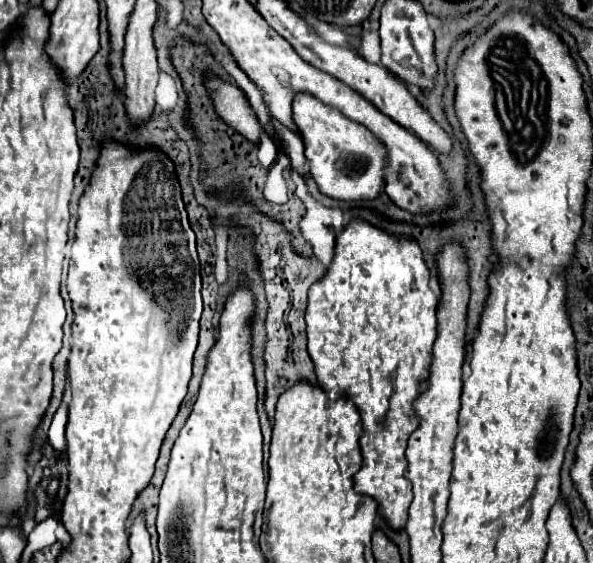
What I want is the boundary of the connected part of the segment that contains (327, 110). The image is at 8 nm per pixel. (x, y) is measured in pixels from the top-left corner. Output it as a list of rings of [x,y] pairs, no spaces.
[[[298,93],[294,103],[294,121],[304,137],[304,155],[310,163],[310,175],[320,191],[342,201],[376,199],[384,187],[384,149],[366,127],[346,119],[340,111],[324,105],[312,95]]]

